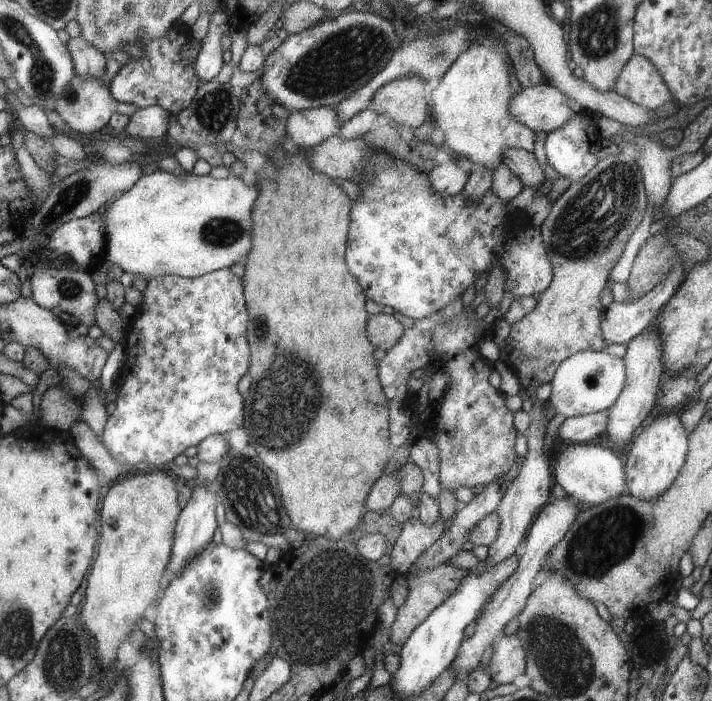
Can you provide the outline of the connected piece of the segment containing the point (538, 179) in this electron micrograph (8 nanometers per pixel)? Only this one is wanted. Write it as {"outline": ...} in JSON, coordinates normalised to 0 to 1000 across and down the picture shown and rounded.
{"outline":[[[735,213],[712,214],[704,225],[704,231],[713,240],[723,251],[729,252],[736,265],[750,270],[757,268],[763,258],[763,241],[754,234],[754,228],[747,217]]]}

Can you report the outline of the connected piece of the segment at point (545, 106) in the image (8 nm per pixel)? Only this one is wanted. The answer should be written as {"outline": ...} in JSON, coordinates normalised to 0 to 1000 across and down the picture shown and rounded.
{"outline":[[[765,117],[754,118],[751,123],[733,126],[729,134],[722,134],[716,143],[716,164],[722,165],[730,175],[740,178],[750,190],[774,187],[788,183],[801,173],[808,161],[796,148],[795,137],[785,127]]]}

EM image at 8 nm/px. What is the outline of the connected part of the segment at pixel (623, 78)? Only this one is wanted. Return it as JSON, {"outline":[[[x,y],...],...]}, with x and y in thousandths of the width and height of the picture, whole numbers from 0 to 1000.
{"outline":[[[889,77],[872,100],[861,126],[868,136],[913,158],[942,143],[940,123],[909,81]]]}

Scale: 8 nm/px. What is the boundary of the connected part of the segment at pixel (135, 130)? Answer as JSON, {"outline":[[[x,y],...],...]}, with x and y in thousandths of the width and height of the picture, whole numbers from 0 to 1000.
{"outline":[[[223,150],[192,155],[181,165],[173,190],[199,200],[221,200],[233,194],[239,163]]]}

